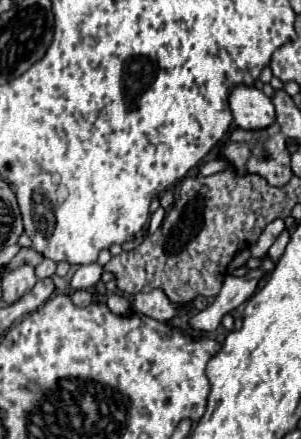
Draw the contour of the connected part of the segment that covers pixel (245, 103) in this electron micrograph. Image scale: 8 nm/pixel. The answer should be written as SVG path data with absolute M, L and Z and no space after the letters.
M238 86L230 92L230 108L234 122L242 130L268 128L276 120L272 100L258 88Z

